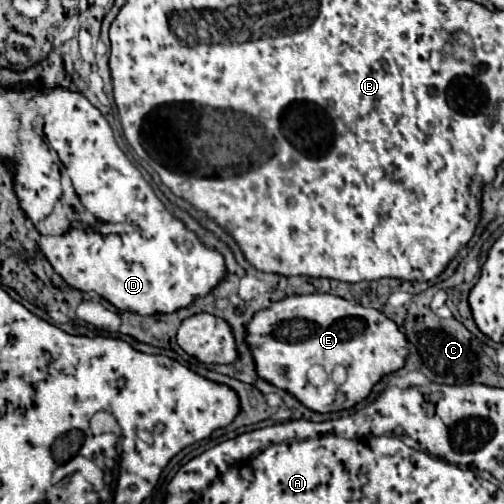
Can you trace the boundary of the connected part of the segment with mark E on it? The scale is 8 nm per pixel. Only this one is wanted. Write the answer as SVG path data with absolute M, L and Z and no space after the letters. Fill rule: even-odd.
M302 294L302 296L288 296L280 302L270 304L264 310L254 312L250 322L246 324L246 342L254 344L252 348L252 358L256 372L262 380L270 382L276 388L286 390L292 394L296 400L300 400L308 410L312 412L338 412L352 408L354 404L362 402L372 386L388 372L398 370L404 364L406 358L406 338L398 330L396 322L386 318L384 314L364 308L356 302L348 302L340 296L332 294ZM312 366L322 366L324 372L328 374L326 384L314 386L308 382L308 370ZM336 368L342 368L346 372L342 382L336 382L332 372Z

